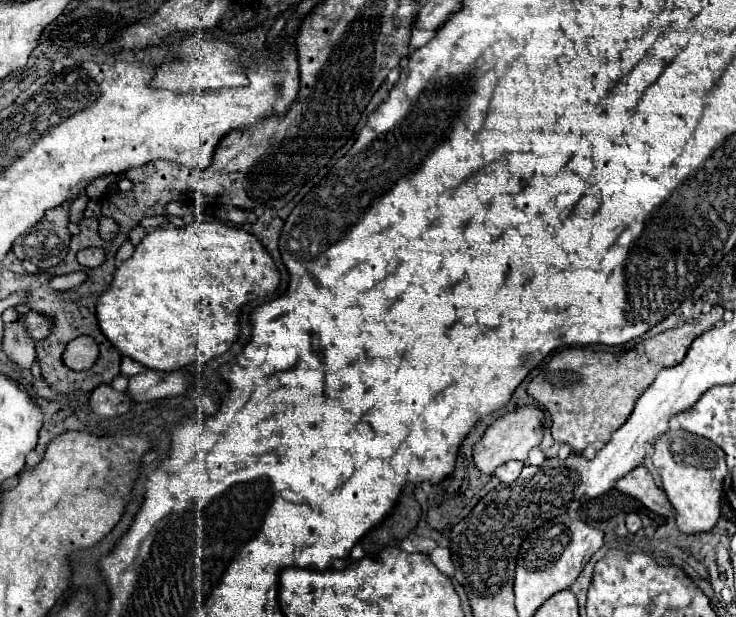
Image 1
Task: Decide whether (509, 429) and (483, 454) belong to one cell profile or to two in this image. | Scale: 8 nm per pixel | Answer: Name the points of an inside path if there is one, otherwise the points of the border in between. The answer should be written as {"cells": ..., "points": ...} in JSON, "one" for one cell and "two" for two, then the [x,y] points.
{"cells":"one","points":[[501,444]]}

